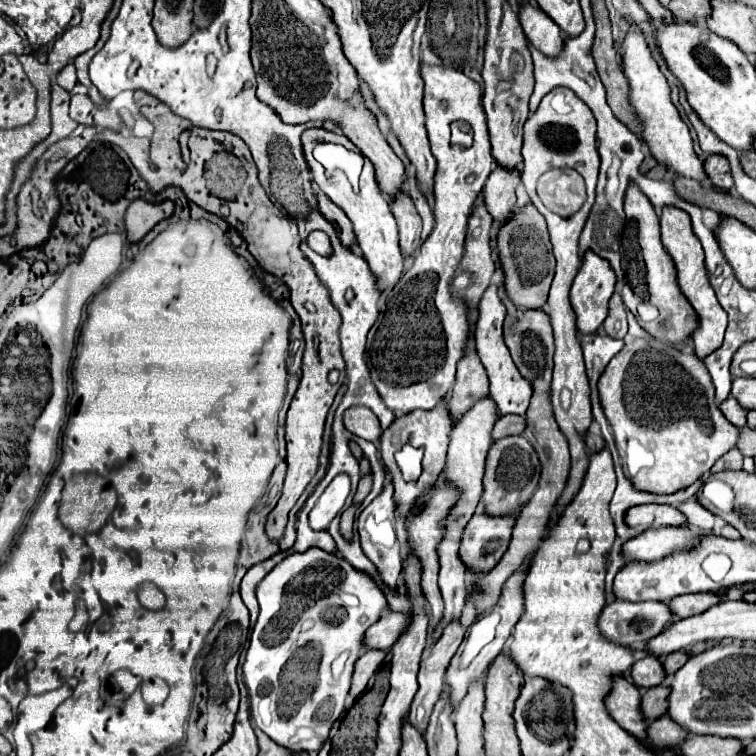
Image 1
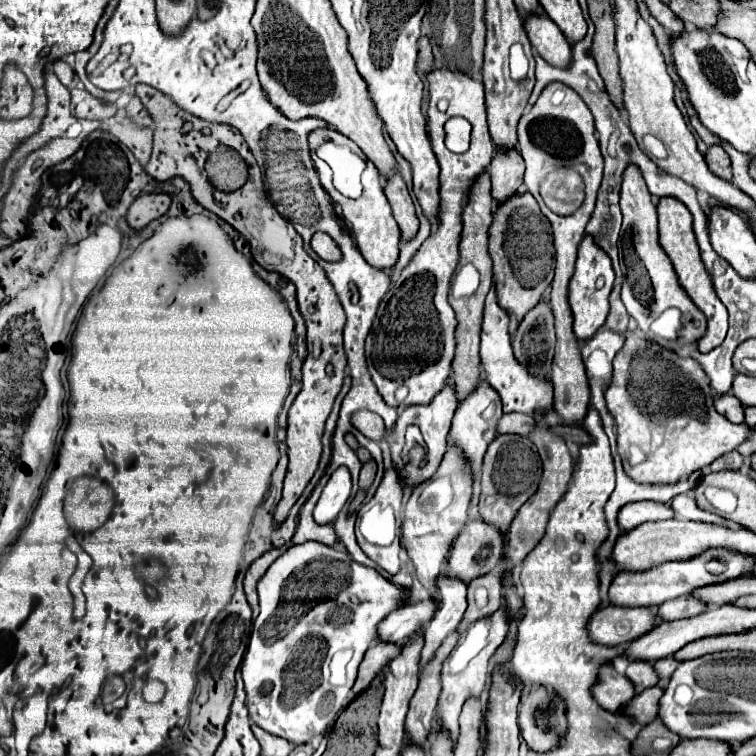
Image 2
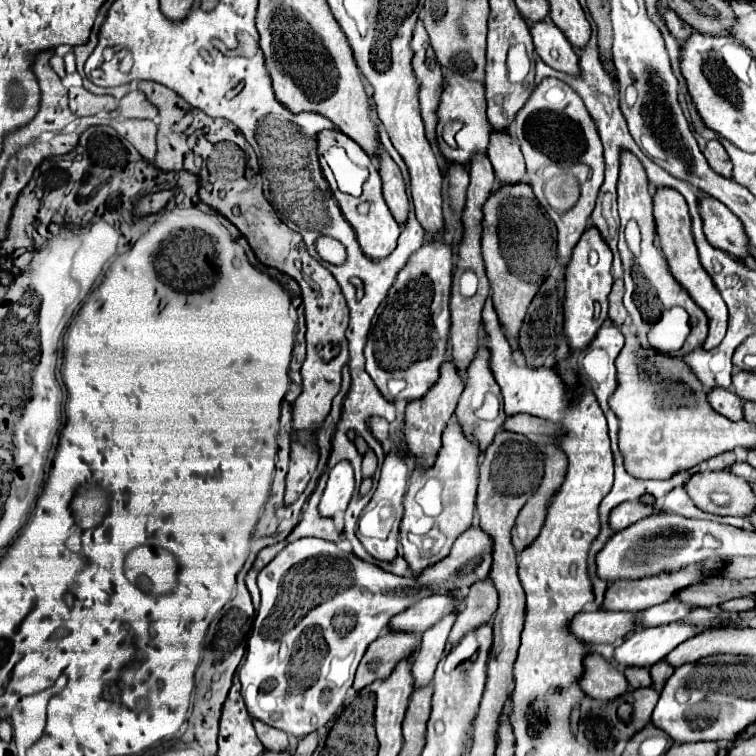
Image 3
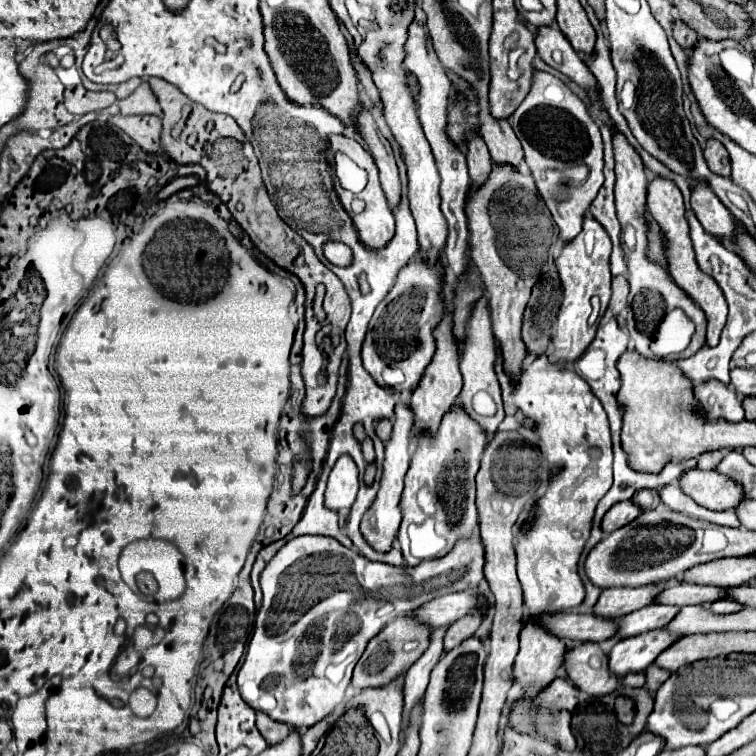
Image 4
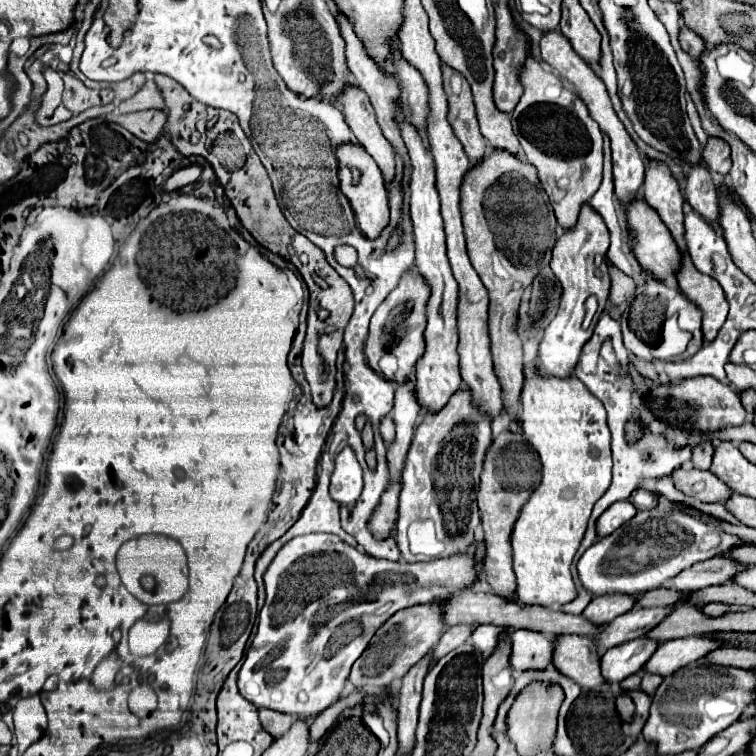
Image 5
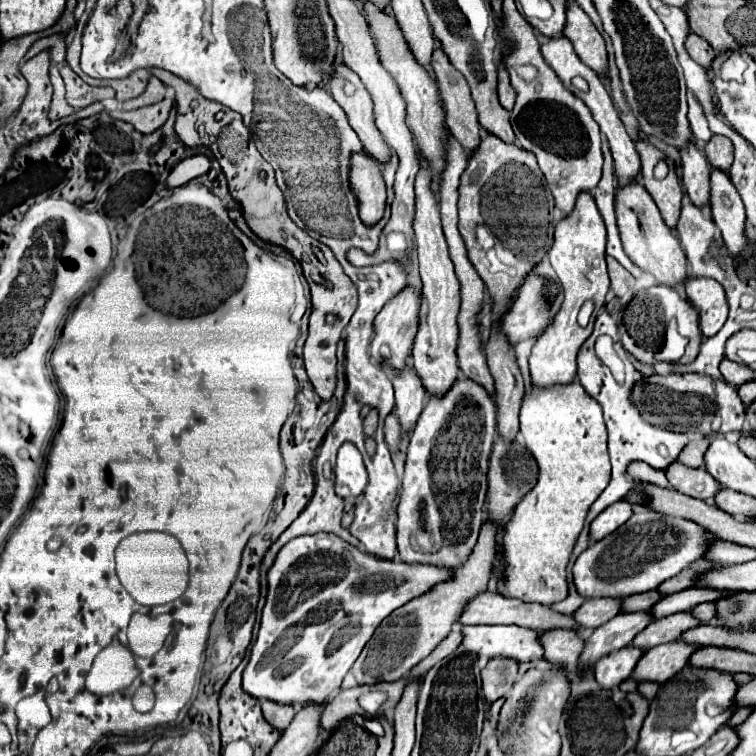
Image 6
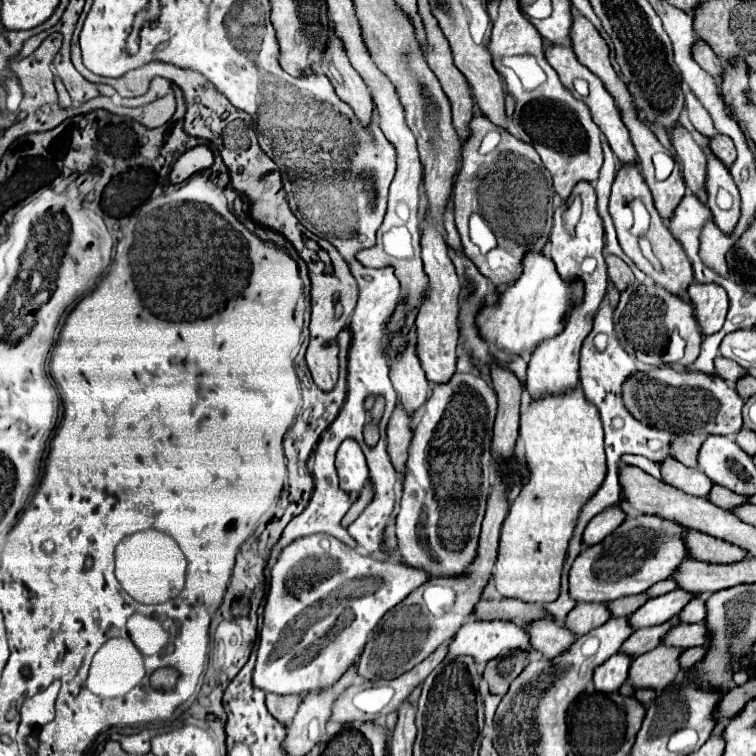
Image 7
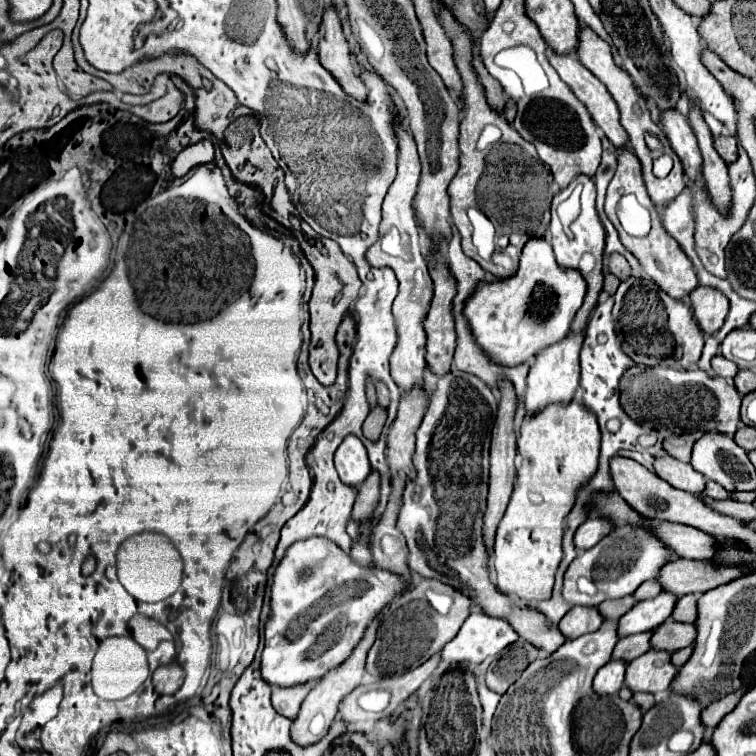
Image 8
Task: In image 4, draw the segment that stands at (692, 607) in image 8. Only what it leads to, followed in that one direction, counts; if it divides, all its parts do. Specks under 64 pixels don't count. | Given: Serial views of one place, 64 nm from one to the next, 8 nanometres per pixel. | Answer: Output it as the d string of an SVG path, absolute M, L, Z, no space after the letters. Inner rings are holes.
M716 600L716 602L710 604L710 610L714 614L730 614L730 612L742 610L742 606L736 604L736 602L732 602L732 600Z

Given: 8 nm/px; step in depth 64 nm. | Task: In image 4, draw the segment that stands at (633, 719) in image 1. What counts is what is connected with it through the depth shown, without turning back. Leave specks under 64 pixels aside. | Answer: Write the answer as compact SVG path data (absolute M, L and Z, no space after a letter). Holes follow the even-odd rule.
M578 642L564 652L568 680L590 696L604 696L618 688L620 678L608 672L608 656L594 642Z

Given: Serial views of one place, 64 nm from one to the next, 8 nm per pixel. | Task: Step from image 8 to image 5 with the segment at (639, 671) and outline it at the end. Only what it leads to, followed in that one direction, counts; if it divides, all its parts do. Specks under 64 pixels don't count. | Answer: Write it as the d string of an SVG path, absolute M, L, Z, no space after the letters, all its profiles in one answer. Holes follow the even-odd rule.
M686 636L678 640L664 642L656 648L656 652L650 656L650 660L640 670L642 674L656 674L656 676L670 676L672 672L680 670L682 666L700 660L710 650L718 648L714 640L708 640L706 636Z

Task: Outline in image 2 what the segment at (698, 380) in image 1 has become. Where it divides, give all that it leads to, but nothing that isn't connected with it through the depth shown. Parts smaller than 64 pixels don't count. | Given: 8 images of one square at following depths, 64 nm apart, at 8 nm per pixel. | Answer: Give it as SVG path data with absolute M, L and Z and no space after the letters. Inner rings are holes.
M626 332L626 344L614 358L614 374L612 384L606 392L606 404L618 428L618 452L622 456L624 470L634 482L642 484L672 484L710 464L718 456L736 450L752 434L746 424L732 424L728 422L728 418L720 416L714 410L708 378L698 362L694 362L692 358L680 358L678 354L672 354L666 348L648 342L636 332ZM630 446L638 446L646 454L646 460L642 464L630 466Z

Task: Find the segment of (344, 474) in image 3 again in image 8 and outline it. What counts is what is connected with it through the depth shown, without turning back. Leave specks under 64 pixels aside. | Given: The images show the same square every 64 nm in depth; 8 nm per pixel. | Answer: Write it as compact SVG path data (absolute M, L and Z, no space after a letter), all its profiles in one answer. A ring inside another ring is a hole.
M348 434L342 444L336 450L336 470L338 476L344 484L350 486L360 486L362 480L370 474L372 466L366 454L366 448L362 444L362 440L354 434Z

